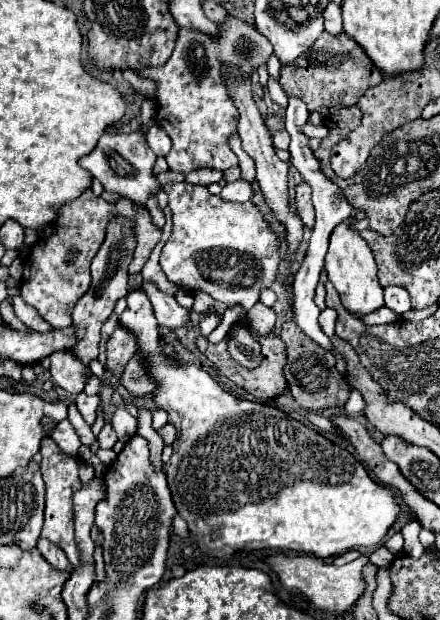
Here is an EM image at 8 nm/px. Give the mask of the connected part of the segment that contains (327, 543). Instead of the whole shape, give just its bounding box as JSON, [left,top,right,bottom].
[120,291,400,559]

